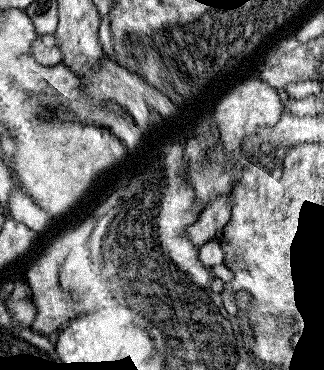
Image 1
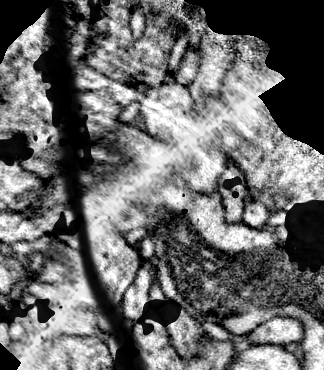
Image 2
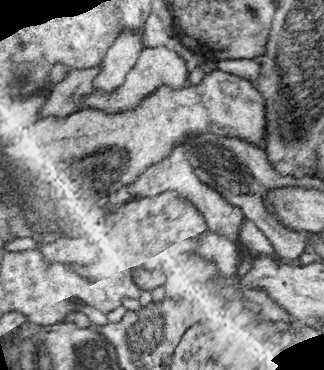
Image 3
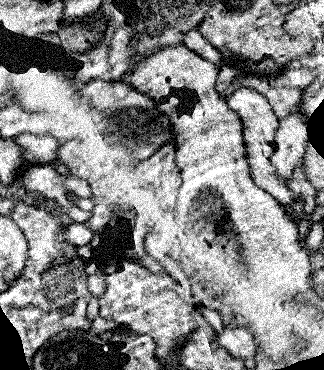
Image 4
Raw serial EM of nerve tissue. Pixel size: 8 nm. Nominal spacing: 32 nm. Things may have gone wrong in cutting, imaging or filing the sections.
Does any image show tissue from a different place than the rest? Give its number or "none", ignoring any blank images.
none

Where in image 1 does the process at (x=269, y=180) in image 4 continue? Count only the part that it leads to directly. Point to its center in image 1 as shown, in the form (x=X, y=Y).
(x=244, y=106)

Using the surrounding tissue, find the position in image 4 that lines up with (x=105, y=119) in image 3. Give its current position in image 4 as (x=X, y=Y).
(x=254, y=191)

